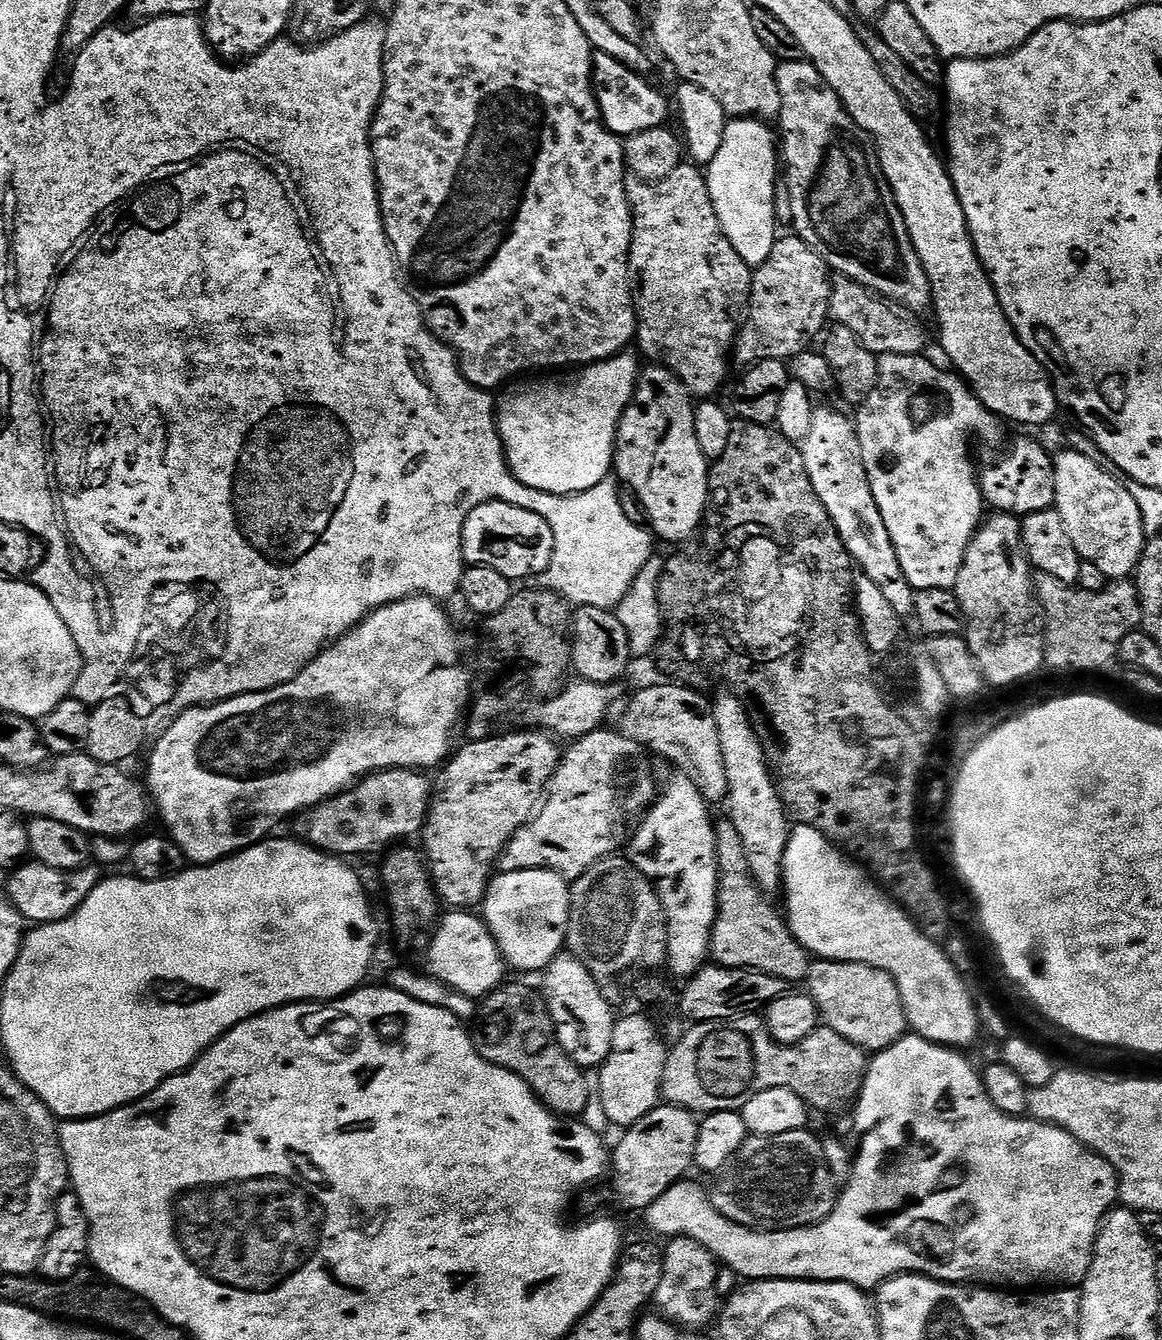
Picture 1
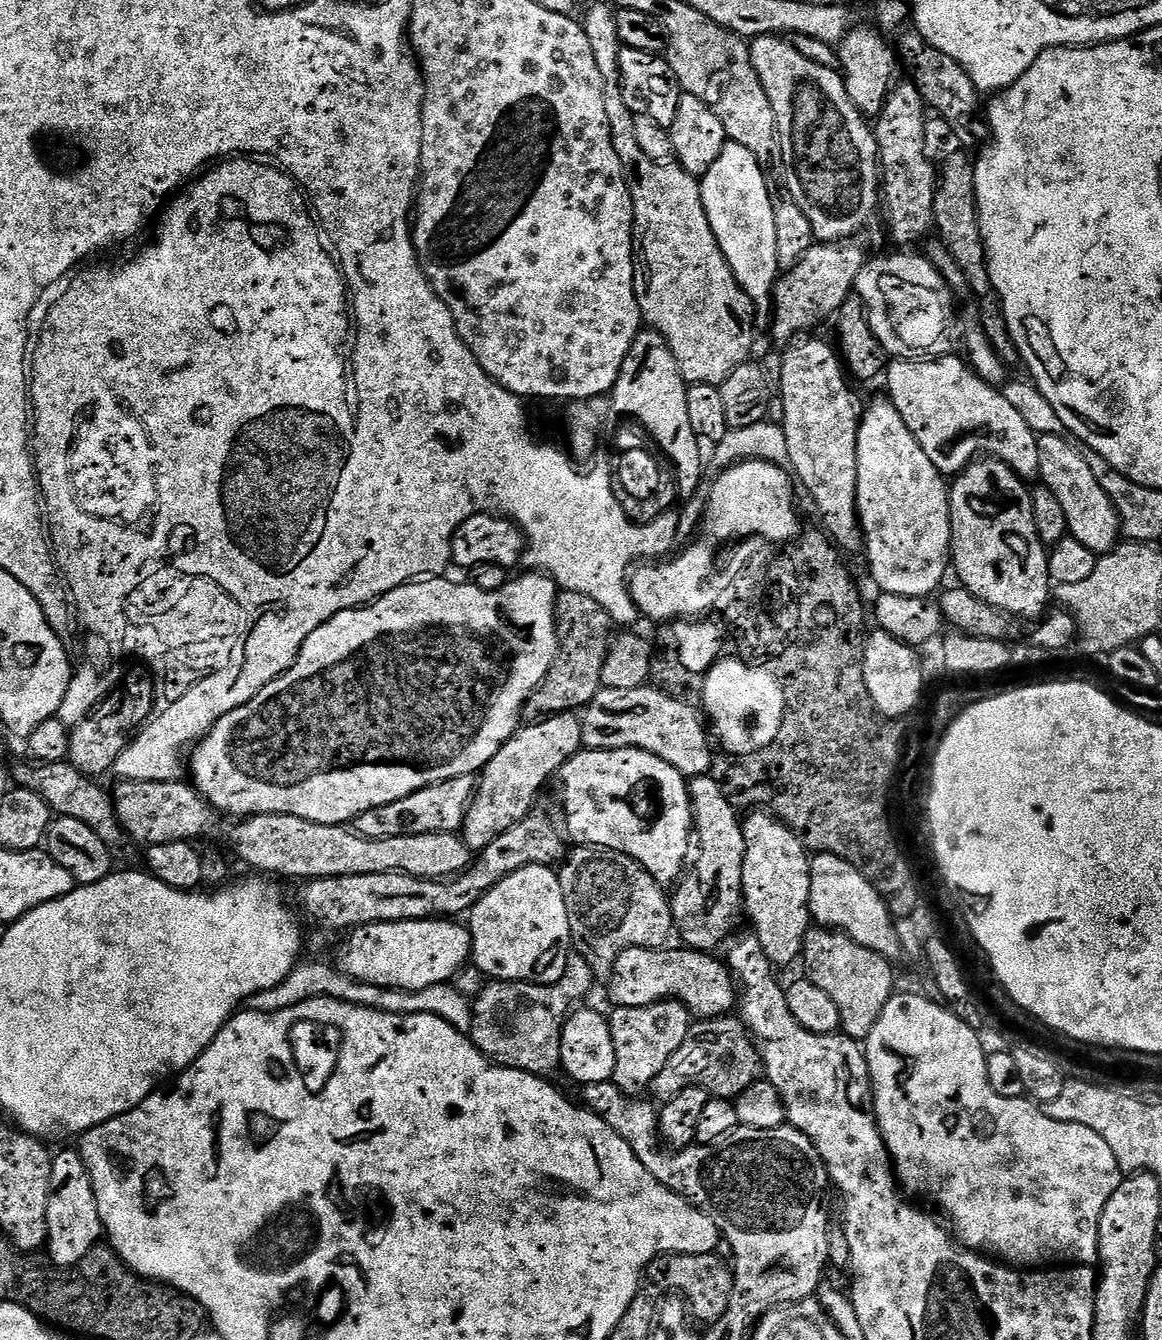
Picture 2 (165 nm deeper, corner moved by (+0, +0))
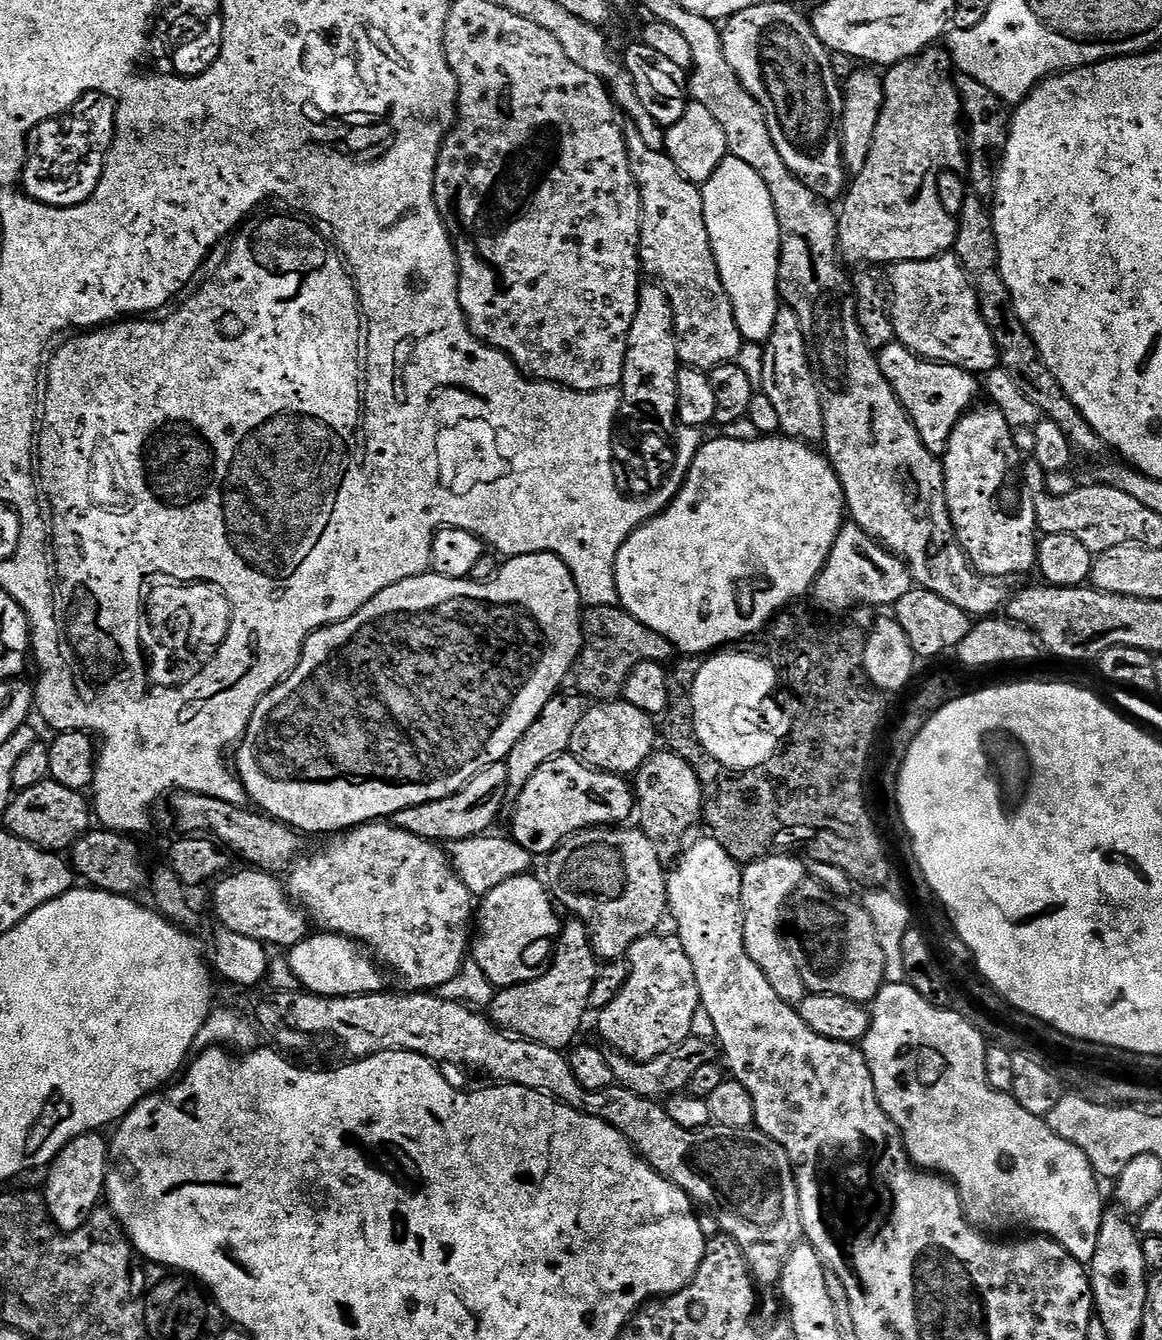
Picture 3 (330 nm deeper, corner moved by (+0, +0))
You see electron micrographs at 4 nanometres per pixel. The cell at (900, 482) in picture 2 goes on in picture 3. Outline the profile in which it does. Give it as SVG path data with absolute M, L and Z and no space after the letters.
M845 523L828 555L828 563L816 577L812 598L817 609L824 612L844 612L855 604L895 605L902 594L914 587L908 566L898 556L893 556L866 530L856 524Z

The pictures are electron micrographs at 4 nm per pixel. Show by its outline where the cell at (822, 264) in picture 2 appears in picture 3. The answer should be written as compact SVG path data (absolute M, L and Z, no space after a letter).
M943 47L926 48L902 62L891 65L883 73L882 79L884 82L884 105L882 106L882 114L878 118L878 130L874 130L874 146L870 146L870 158L866 158L866 166L862 166L862 170L851 177L842 197L842 203L839 205L841 208L838 208L838 243L843 263L848 266L853 266L852 264L856 264L855 266L891 266L915 260L934 260L937 256L951 253L956 246L958 220L953 213L952 216L948 213L948 208L944 205L943 198L940 197L940 171L943 168L967 169L970 160L966 155L966 136L962 131L962 109L954 79L952 58Z

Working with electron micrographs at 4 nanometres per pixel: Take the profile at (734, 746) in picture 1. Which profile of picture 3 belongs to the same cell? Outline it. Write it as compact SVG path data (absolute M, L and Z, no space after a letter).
M777 854L755 860L753 864L743 865L742 894L740 905L744 907L744 941L746 954L754 958L758 970L766 974L766 982L774 986L774 994L782 998L782 1002L798 1006L809 995L806 982L802 982L800 961L797 953L788 949L784 936L780 933L780 923L785 923L786 909L798 886L804 883L806 873L804 864L796 854Z

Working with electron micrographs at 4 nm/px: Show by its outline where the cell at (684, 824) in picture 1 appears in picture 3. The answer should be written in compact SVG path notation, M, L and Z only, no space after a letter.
M570 754L548 760L533 776L523 781L516 813L512 816L511 839L517 840L527 852L551 854L575 832L585 828L620 826L637 807L634 788L623 776L600 772L586 766Z

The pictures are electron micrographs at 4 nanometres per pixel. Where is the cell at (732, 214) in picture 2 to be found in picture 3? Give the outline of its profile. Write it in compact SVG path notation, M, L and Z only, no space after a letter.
M729 154L724 157L718 170L714 170L711 178L703 184L702 191L706 230L710 234L722 286L726 286L726 294L730 294L730 302L734 306L734 318L738 322L738 330L743 334L745 341L752 343L753 340L757 346L763 345L774 330L776 312L782 306L778 290L780 227L774 202L770 198L770 190L766 190L766 182L762 182L762 178L758 178L758 174L750 166L746 166L746 162Z

